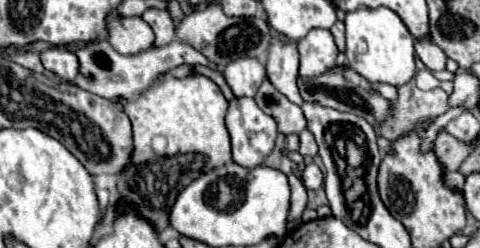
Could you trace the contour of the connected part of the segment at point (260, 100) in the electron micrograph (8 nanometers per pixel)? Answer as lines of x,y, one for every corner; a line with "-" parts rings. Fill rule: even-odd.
267,78
259,86
254,100
265,114
269,114
277,122
277,130
281,134
299,134
307,128
307,120
303,116
301,106
290,102
281,92
277,92

